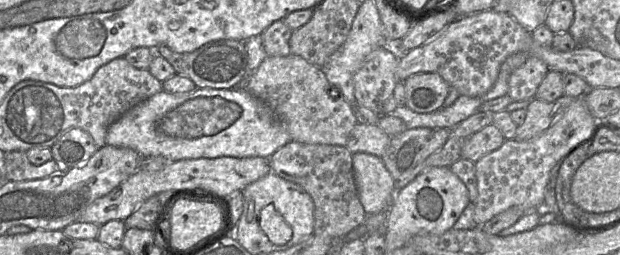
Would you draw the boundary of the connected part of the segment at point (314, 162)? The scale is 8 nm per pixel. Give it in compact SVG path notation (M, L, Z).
M290 141L268 159L271 172L300 185L311 196L314 203L315 235L344 238L362 224L367 216L354 179L352 155L345 146Z

